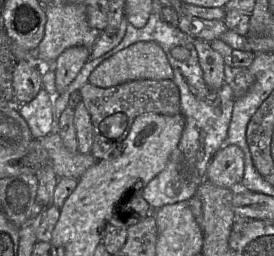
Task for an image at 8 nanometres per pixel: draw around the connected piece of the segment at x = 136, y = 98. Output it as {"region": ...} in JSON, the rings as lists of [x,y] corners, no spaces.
{"region":[[[134,80],[109,88],[99,88],[87,82],[80,90],[93,125],[91,155],[97,160],[107,159],[118,149],[139,115],[181,113],[180,91],[173,80]]]}

